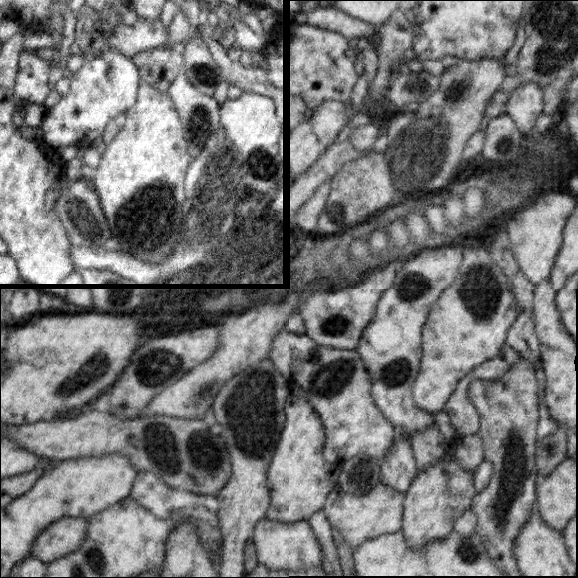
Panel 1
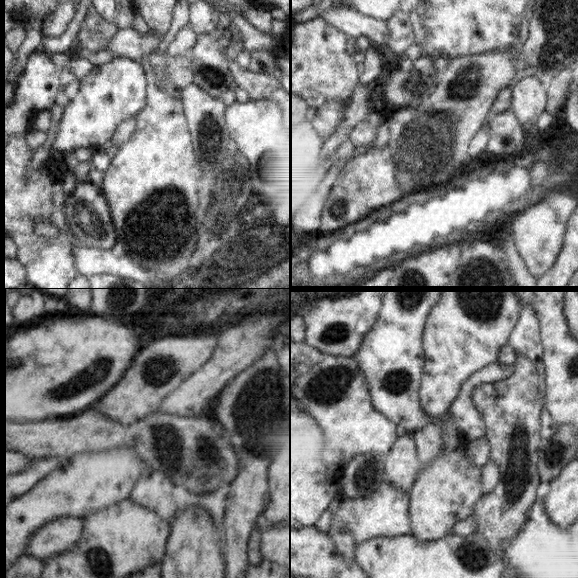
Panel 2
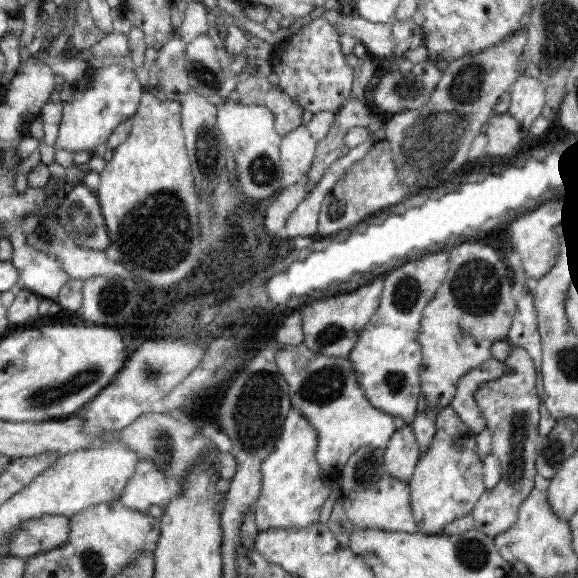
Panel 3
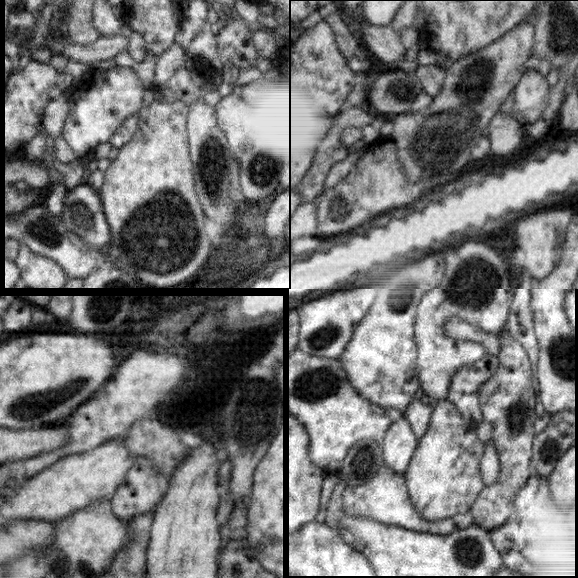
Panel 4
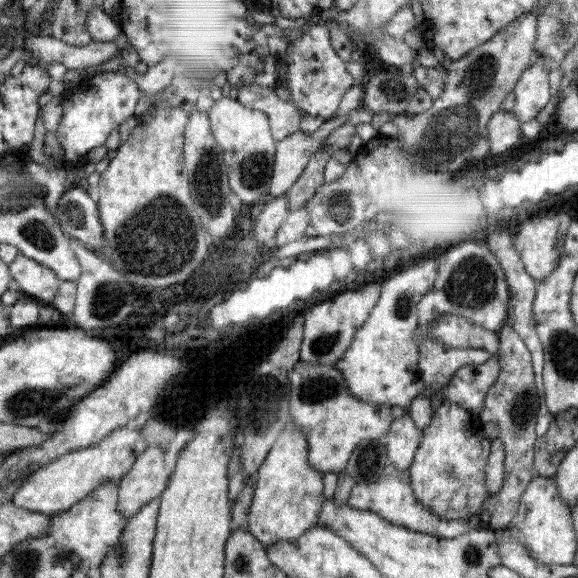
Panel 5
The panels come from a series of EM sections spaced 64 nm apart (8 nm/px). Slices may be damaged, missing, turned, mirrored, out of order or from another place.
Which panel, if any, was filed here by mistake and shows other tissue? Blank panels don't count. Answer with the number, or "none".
none

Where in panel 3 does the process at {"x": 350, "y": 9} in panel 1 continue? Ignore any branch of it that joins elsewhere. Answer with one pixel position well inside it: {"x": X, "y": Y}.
{"x": 381, "y": 0}

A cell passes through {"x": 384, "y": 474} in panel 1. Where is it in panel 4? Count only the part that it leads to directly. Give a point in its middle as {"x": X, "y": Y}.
{"x": 399, "y": 444}

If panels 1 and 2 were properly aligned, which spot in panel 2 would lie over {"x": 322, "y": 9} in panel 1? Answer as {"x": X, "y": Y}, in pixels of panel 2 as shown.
{"x": 325, "y": 6}

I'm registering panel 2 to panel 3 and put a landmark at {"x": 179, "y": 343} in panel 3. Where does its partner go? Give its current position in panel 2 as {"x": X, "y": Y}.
{"x": 184, "y": 342}

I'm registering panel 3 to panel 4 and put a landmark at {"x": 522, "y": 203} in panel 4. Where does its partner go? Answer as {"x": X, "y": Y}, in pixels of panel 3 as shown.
{"x": 520, "y": 202}

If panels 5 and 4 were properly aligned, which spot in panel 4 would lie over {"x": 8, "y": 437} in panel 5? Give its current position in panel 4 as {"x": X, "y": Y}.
{"x": 1, "y": 443}

